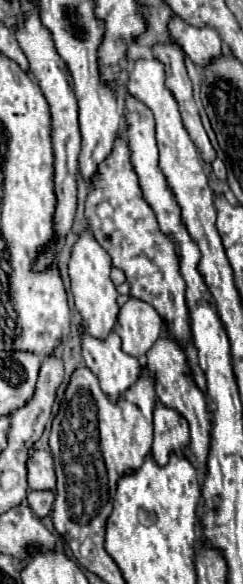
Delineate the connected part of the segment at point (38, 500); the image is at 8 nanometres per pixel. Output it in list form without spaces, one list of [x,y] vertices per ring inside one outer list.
[[[30,492],[28,494],[28,504],[36,518],[46,518],[52,512],[54,504],[54,494],[52,492]]]

